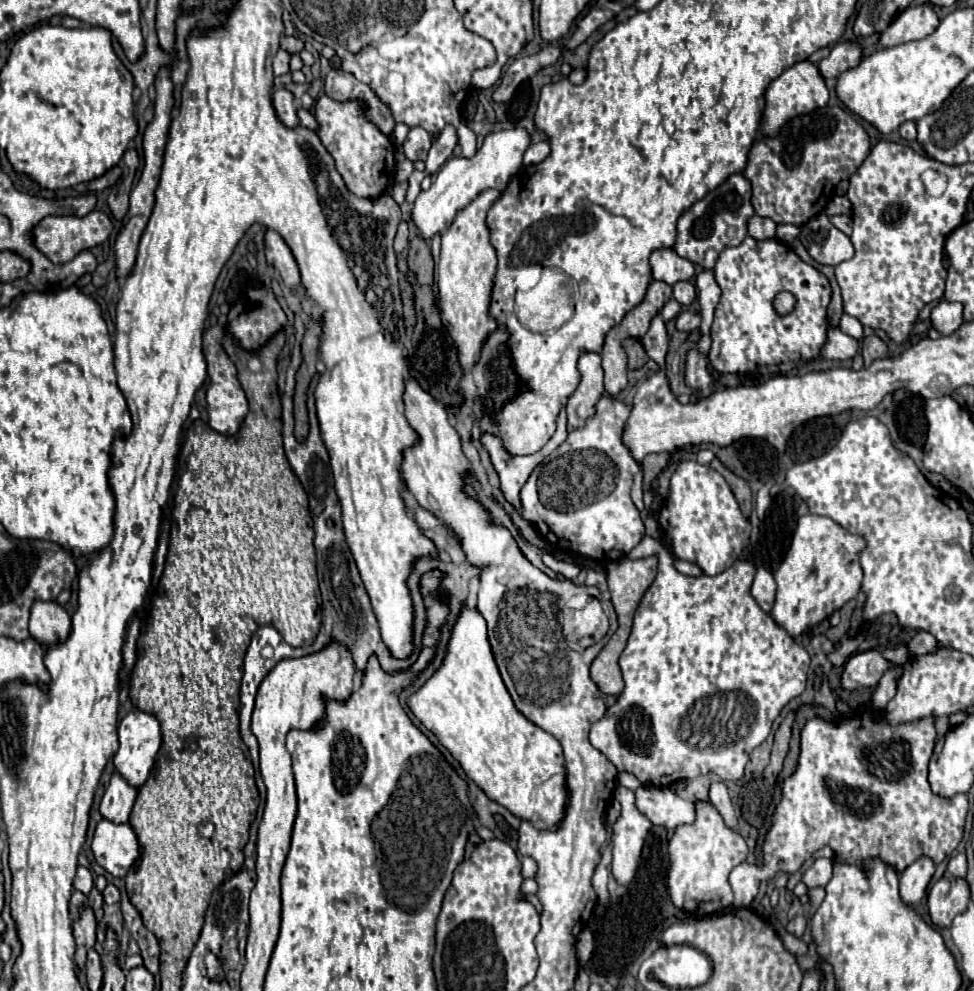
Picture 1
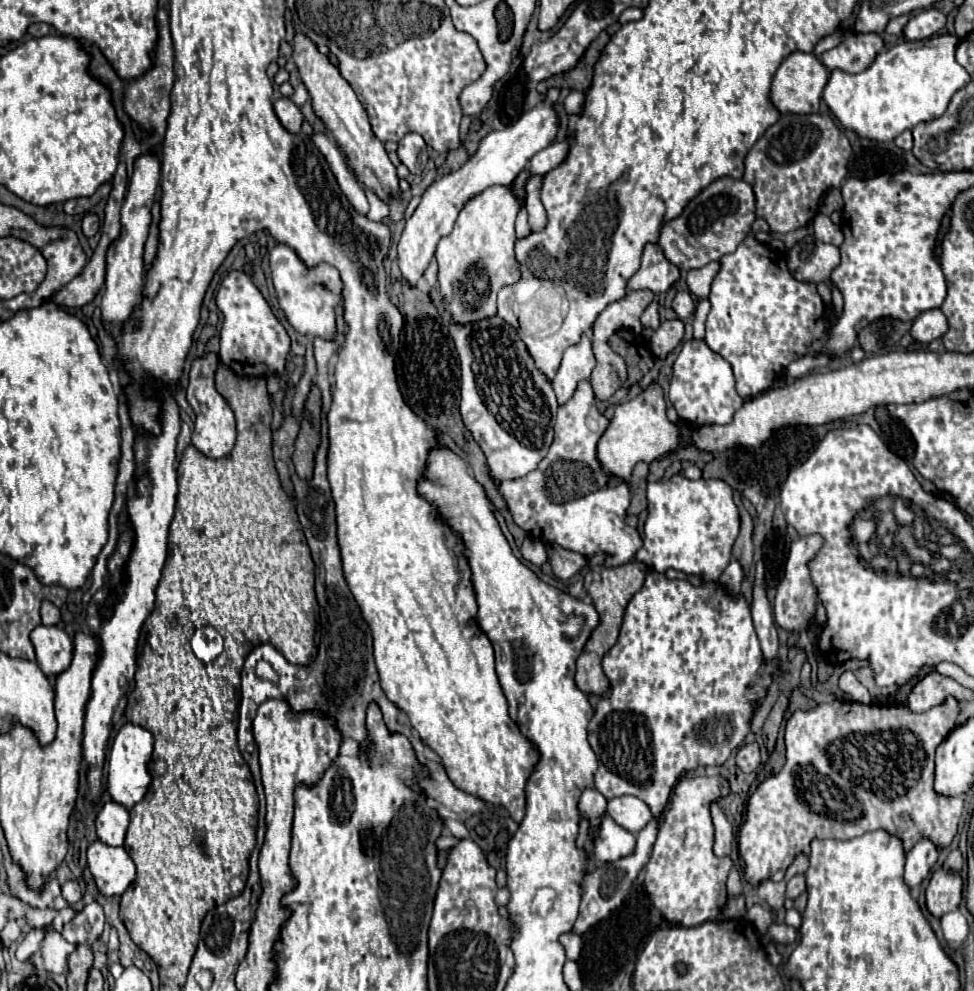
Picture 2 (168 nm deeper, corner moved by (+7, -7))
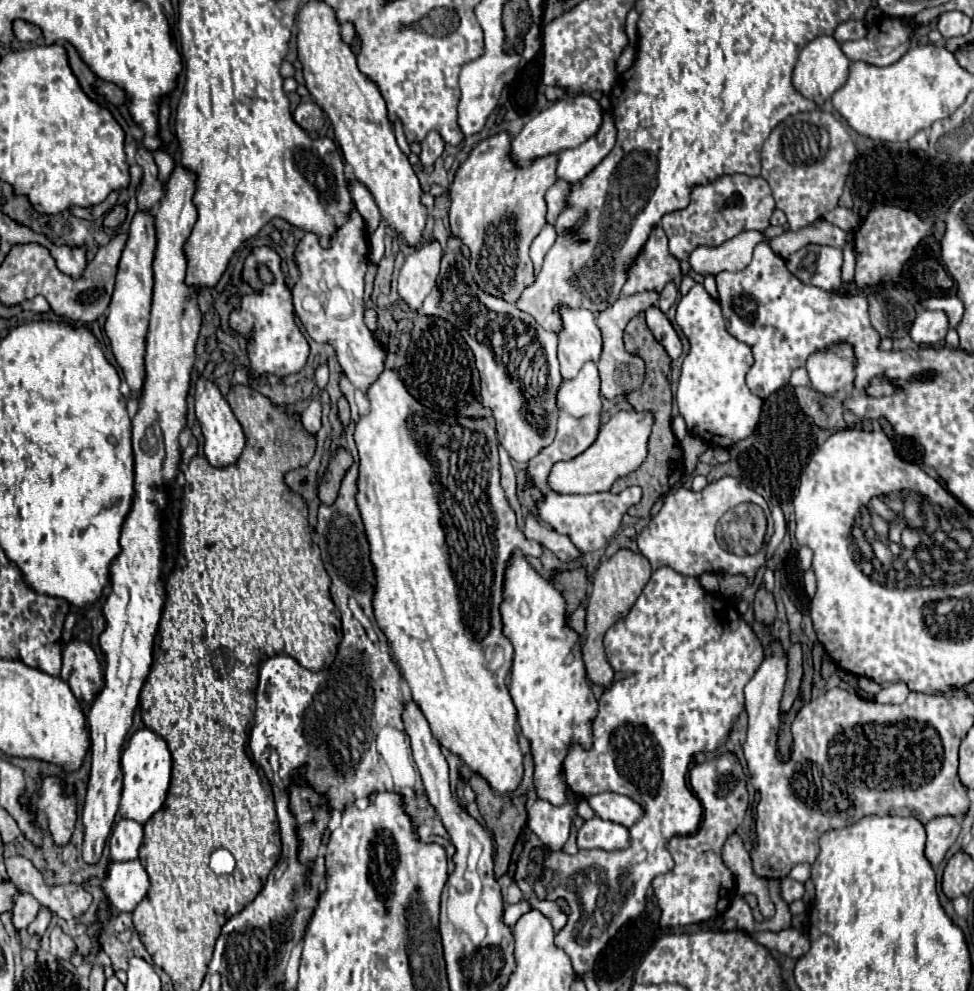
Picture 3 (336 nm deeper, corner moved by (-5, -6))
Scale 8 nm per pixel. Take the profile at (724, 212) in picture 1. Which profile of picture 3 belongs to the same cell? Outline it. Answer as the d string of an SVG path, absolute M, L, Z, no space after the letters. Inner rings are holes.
M744 174L722 176L706 186L694 186L690 206L672 214L666 214L660 222L668 240L670 254L678 260L688 260L690 252L698 246L720 246L722 242L738 236L746 230L766 230L774 212L774 198L768 182L760 176L750 178Z

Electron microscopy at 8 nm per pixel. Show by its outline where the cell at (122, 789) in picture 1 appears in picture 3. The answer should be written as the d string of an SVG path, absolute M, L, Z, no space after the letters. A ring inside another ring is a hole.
M120 818L110 834L110 856L118 862L138 858L138 848L142 844L142 824Z

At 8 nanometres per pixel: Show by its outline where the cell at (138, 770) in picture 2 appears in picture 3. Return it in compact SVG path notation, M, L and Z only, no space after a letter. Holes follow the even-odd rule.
M148 728L138 730L122 752L124 790L122 790L120 810L118 810L120 816L144 824L154 812L158 812L166 800L166 792L170 784L170 768L172 768L172 758L166 740Z

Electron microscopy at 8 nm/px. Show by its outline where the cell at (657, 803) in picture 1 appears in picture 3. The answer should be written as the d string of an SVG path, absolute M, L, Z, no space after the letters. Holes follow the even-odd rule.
M602 792L602 794L592 796L588 802L594 808L596 816L600 816L602 820L622 824L626 828L638 822L638 818L642 818L644 814L642 806L638 806L638 802L634 802L630 796L624 796L624 794Z

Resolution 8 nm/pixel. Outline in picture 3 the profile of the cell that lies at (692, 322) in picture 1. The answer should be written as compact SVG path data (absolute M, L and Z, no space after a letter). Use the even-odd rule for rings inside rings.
M652 306L646 310L646 322L648 322L648 328L654 334L654 338L666 348L668 356L672 360L678 360L682 354L682 342L680 342L680 336L676 334L674 326L666 318L666 314L660 312L656 306Z

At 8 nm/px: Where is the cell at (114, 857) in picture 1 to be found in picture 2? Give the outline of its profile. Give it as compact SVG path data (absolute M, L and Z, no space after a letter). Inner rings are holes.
M94 841L88 847L88 867L104 897L120 897L134 881L136 867L124 847L106 847Z

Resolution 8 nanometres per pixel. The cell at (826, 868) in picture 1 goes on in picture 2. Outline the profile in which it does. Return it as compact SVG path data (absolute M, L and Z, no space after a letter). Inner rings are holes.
M794 875L786 883L786 897L790 897L790 899L796 899L804 891L806 891L806 879L804 879L804 875Z

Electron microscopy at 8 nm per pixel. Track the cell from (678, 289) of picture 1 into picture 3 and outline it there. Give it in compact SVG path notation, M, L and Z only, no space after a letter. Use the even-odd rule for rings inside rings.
M694 284L692 290L682 296L676 308L676 322L690 342L676 390L678 410L690 434L706 440L710 446L728 448L754 432L762 412L762 398L754 396L744 380L754 362L752 350L726 332L720 304L710 298L702 284Z

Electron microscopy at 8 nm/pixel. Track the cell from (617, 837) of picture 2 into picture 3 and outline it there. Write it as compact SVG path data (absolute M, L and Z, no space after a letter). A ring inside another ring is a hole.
M598 816L586 820L578 830L578 846L580 848L600 848L606 852L624 850L630 846L630 832L626 826L616 822L606 822Z

